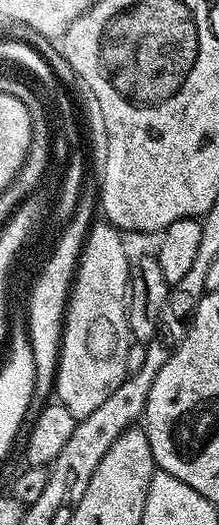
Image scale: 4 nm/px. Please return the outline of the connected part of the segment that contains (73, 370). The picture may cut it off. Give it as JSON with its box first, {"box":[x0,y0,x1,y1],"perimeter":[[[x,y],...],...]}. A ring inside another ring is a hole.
{"box":[55,223,131,419],"perimeter":[[[108,223],[94,224],[85,238],[85,246],[81,248],[77,272],[73,274],[73,288],[69,290],[69,304],[65,307],[65,327],[61,330],[61,358],[57,360],[55,397],[60,405],[67,407],[67,411],[71,411],[71,415],[78,419],[98,409],[127,376],[127,351],[131,334],[125,303],[129,296],[131,256],[125,250],[124,239],[122,230],[115,226]]]}

